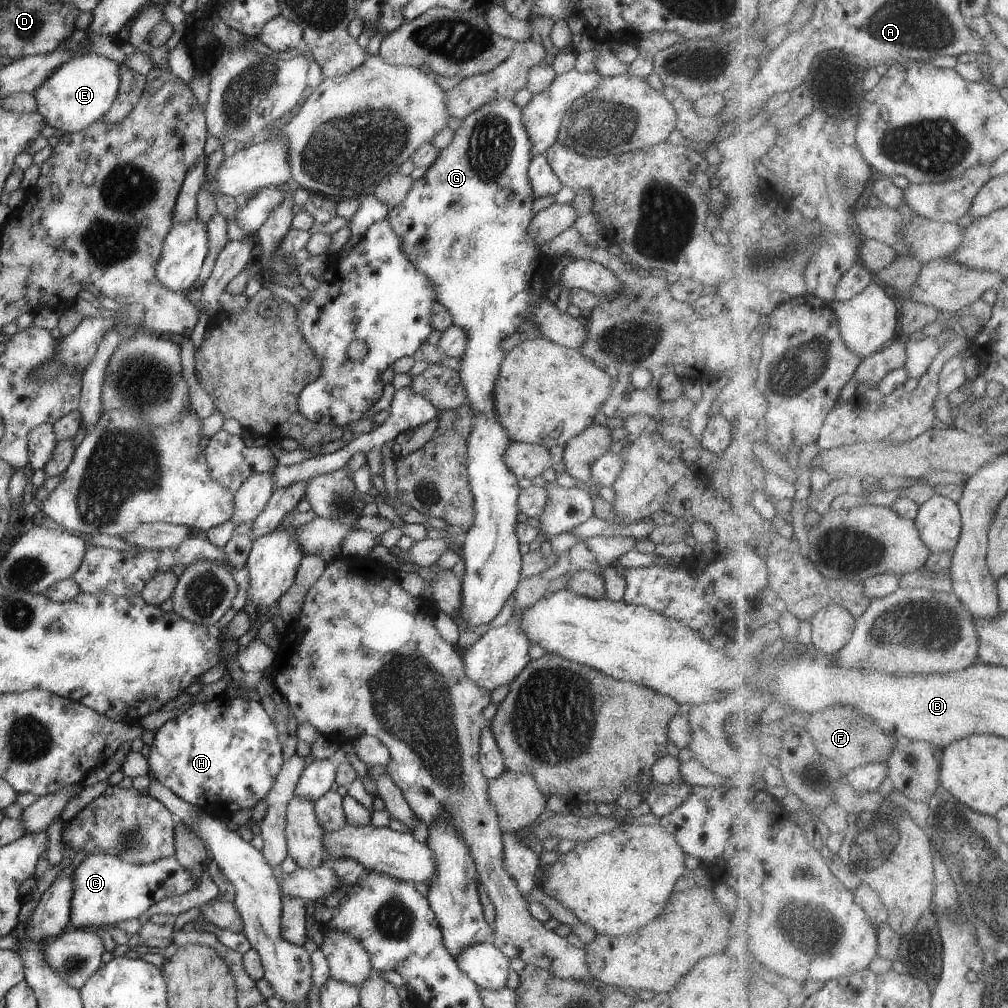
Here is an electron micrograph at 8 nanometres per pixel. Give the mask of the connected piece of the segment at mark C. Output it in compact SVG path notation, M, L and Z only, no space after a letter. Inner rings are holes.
M106 852L88 854L71 875L74 880L72 910L69 925L75 928L114 926L132 918L139 918L159 901L186 894L198 886L175 856L158 858L156 862L137 864Z

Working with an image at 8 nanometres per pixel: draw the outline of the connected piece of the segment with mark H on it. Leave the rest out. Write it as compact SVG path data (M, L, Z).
M222 693L210 702L192 704L155 732L148 754L149 773L182 801L202 810L204 814L228 821L235 812L254 808L260 801L265 801L280 774L284 761L283 746L272 722L264 706L249 698L229 698Z

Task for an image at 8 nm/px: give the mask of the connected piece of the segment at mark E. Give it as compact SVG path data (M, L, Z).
M79 54L64 62L46 82L34 92L38 102L36 111L45 121L45 125L56 128L61 133L75 134L88 126L103 120L118 98L120 90L120 71L122 66L110 58L96 54Z

